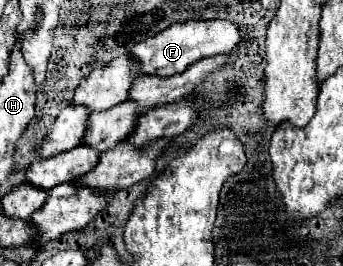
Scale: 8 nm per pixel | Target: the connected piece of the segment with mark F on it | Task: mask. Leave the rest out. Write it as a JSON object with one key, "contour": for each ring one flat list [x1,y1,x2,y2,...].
{"contour":[[186,21,186,23,174,23,166,31,134,45,130,51,130,57,138,61,138,75,156,75,156,77,170,77,176,73,184,73,192,63,222,55,232,51,232,47,240,41,244,31,240,31,234,23,230,21]]}

